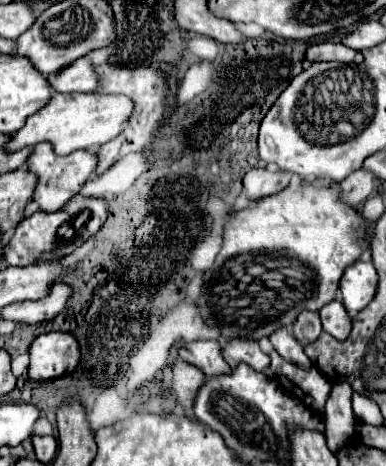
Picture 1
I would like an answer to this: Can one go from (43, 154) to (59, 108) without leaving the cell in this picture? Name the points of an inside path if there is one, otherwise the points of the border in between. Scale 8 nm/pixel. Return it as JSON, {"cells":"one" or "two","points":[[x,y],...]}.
{"cells":"two","points":[[34,148],[40,143],[48,142],[54,146],[55,152],[61,156],[66,156],[79,150],[96,152]]}

